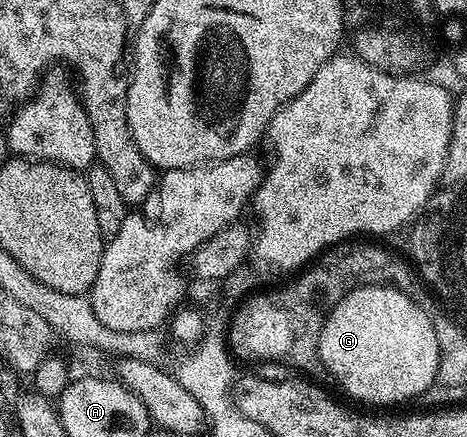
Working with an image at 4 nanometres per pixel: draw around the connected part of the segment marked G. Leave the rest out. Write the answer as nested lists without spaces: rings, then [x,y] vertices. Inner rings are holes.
[[[375,286],[372,288],[357,288],[356,291],[350,292],[343,298],[333,312],[326,317],[326,324],[322,327],[320,334],[320,342],[318,343],[318,356],[322,360],[322,364],[327,373],[347,392],[350,396],[355,396],[358,400],[367,400],[370,404],[398,404],[401,400],[413,401],[419,395],[428,390],[430,384],[438,379],[438,343],[436,342],[436,330],[432,330],[431,316],[419,306],[416,302],[412,302],[412,298],[408,298],[397,288],[389,286]]]

